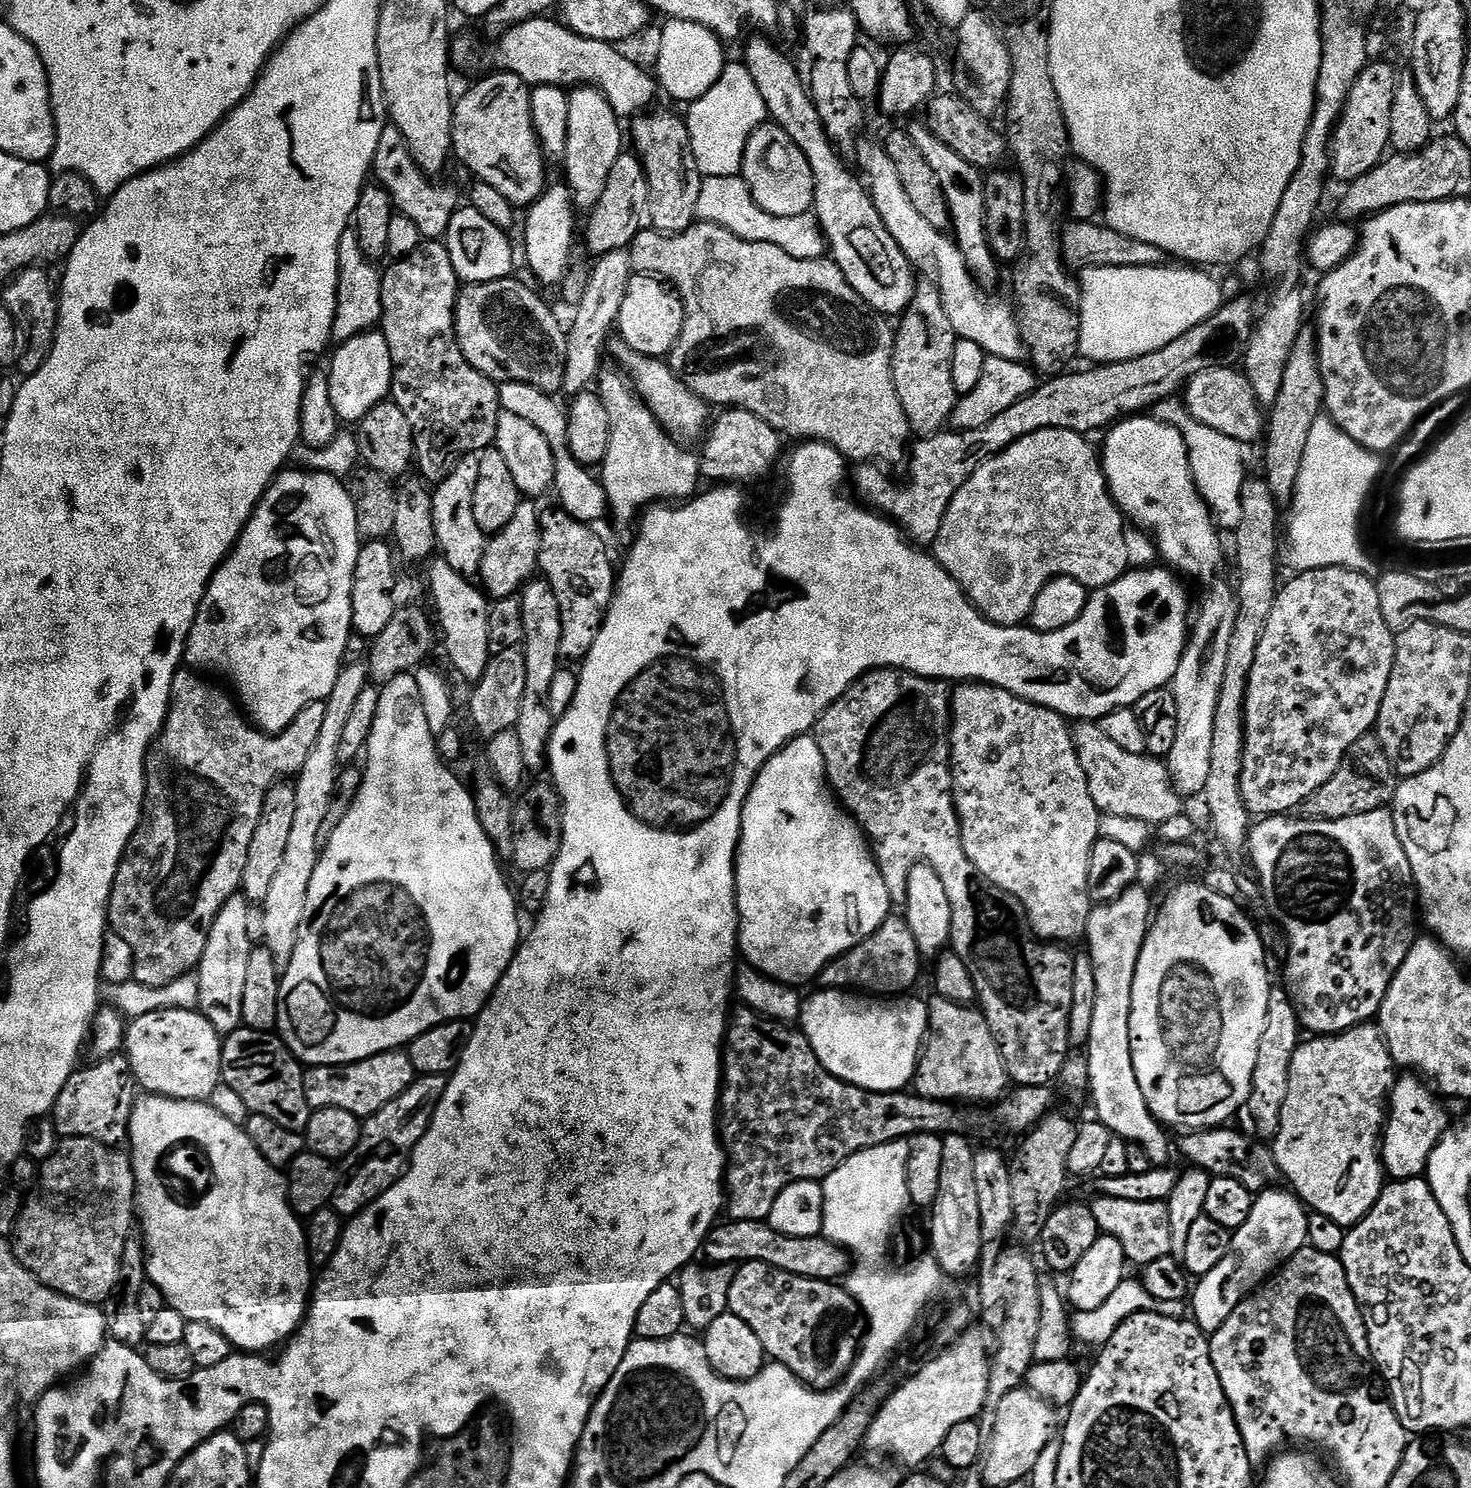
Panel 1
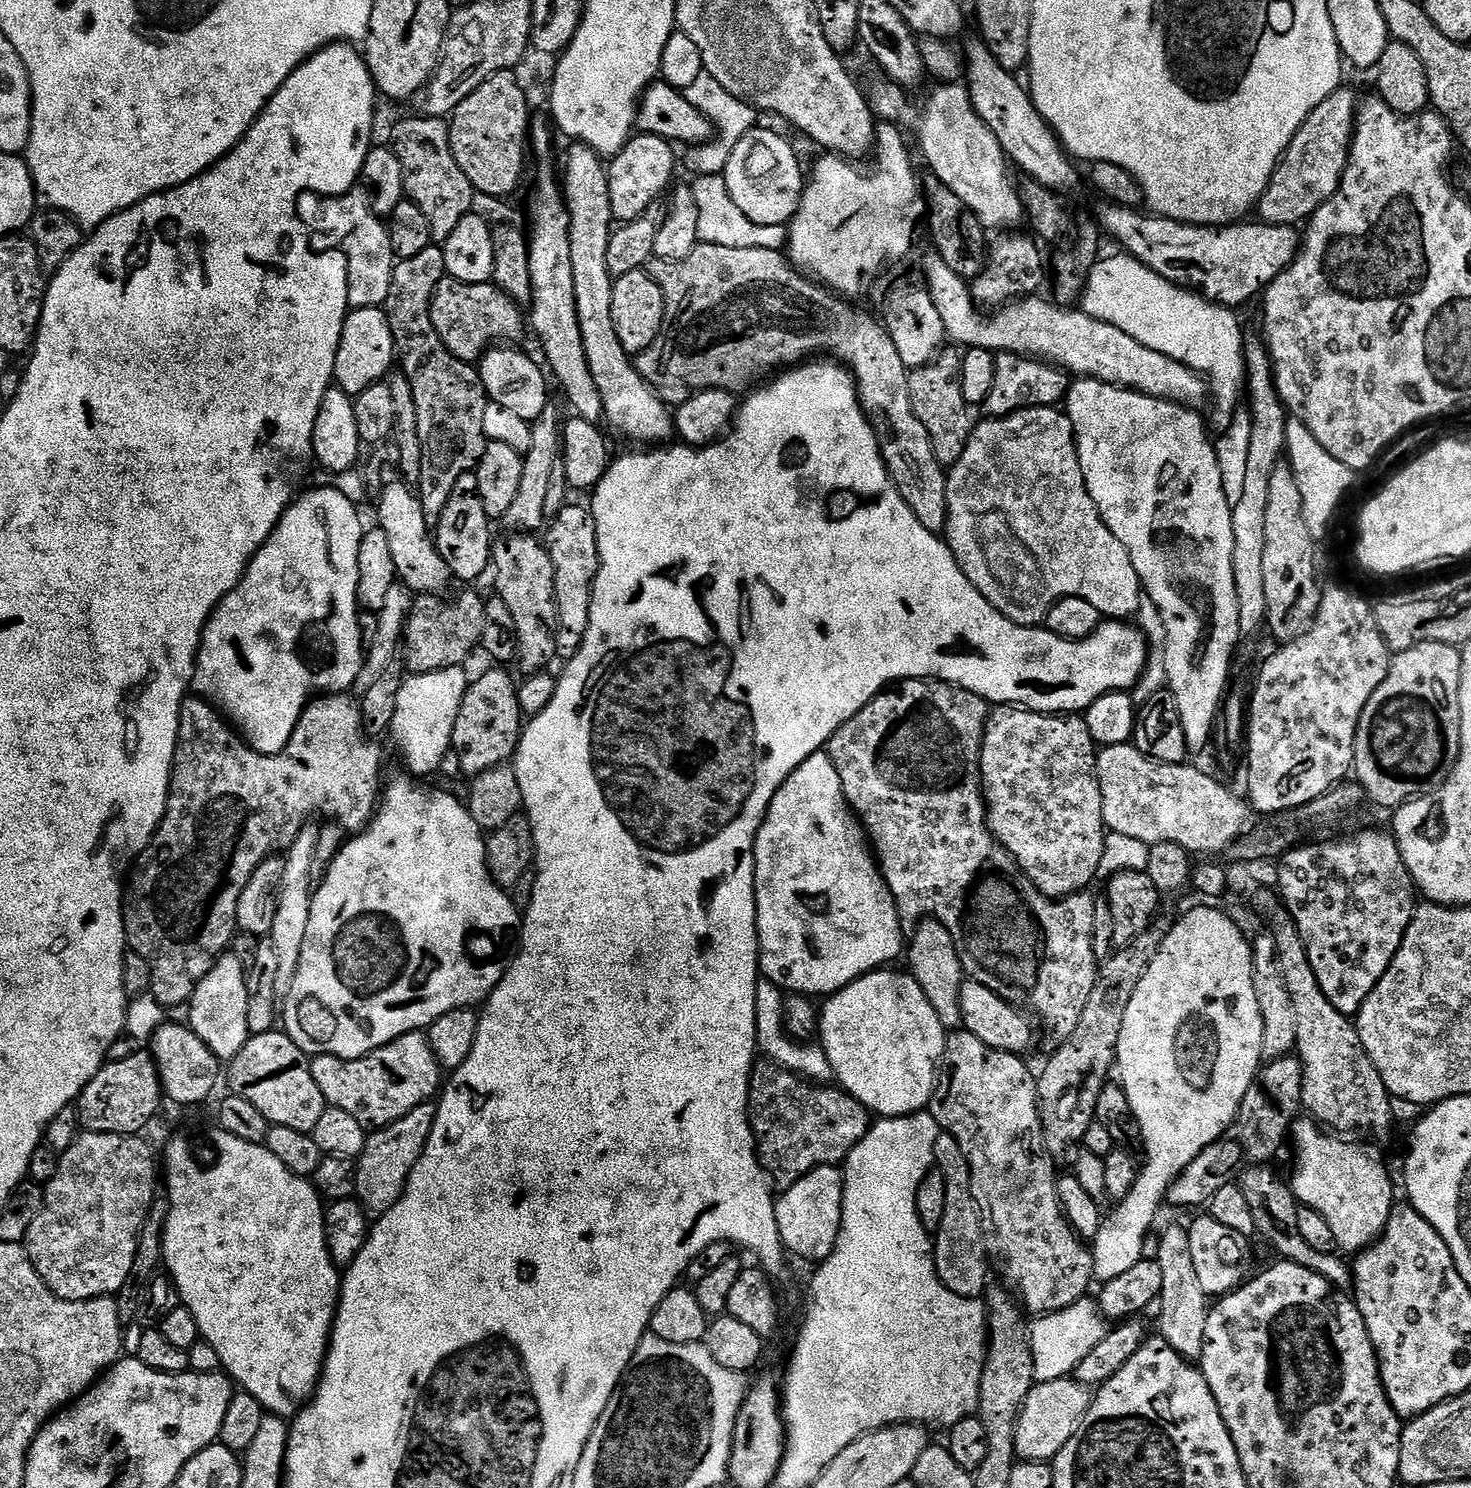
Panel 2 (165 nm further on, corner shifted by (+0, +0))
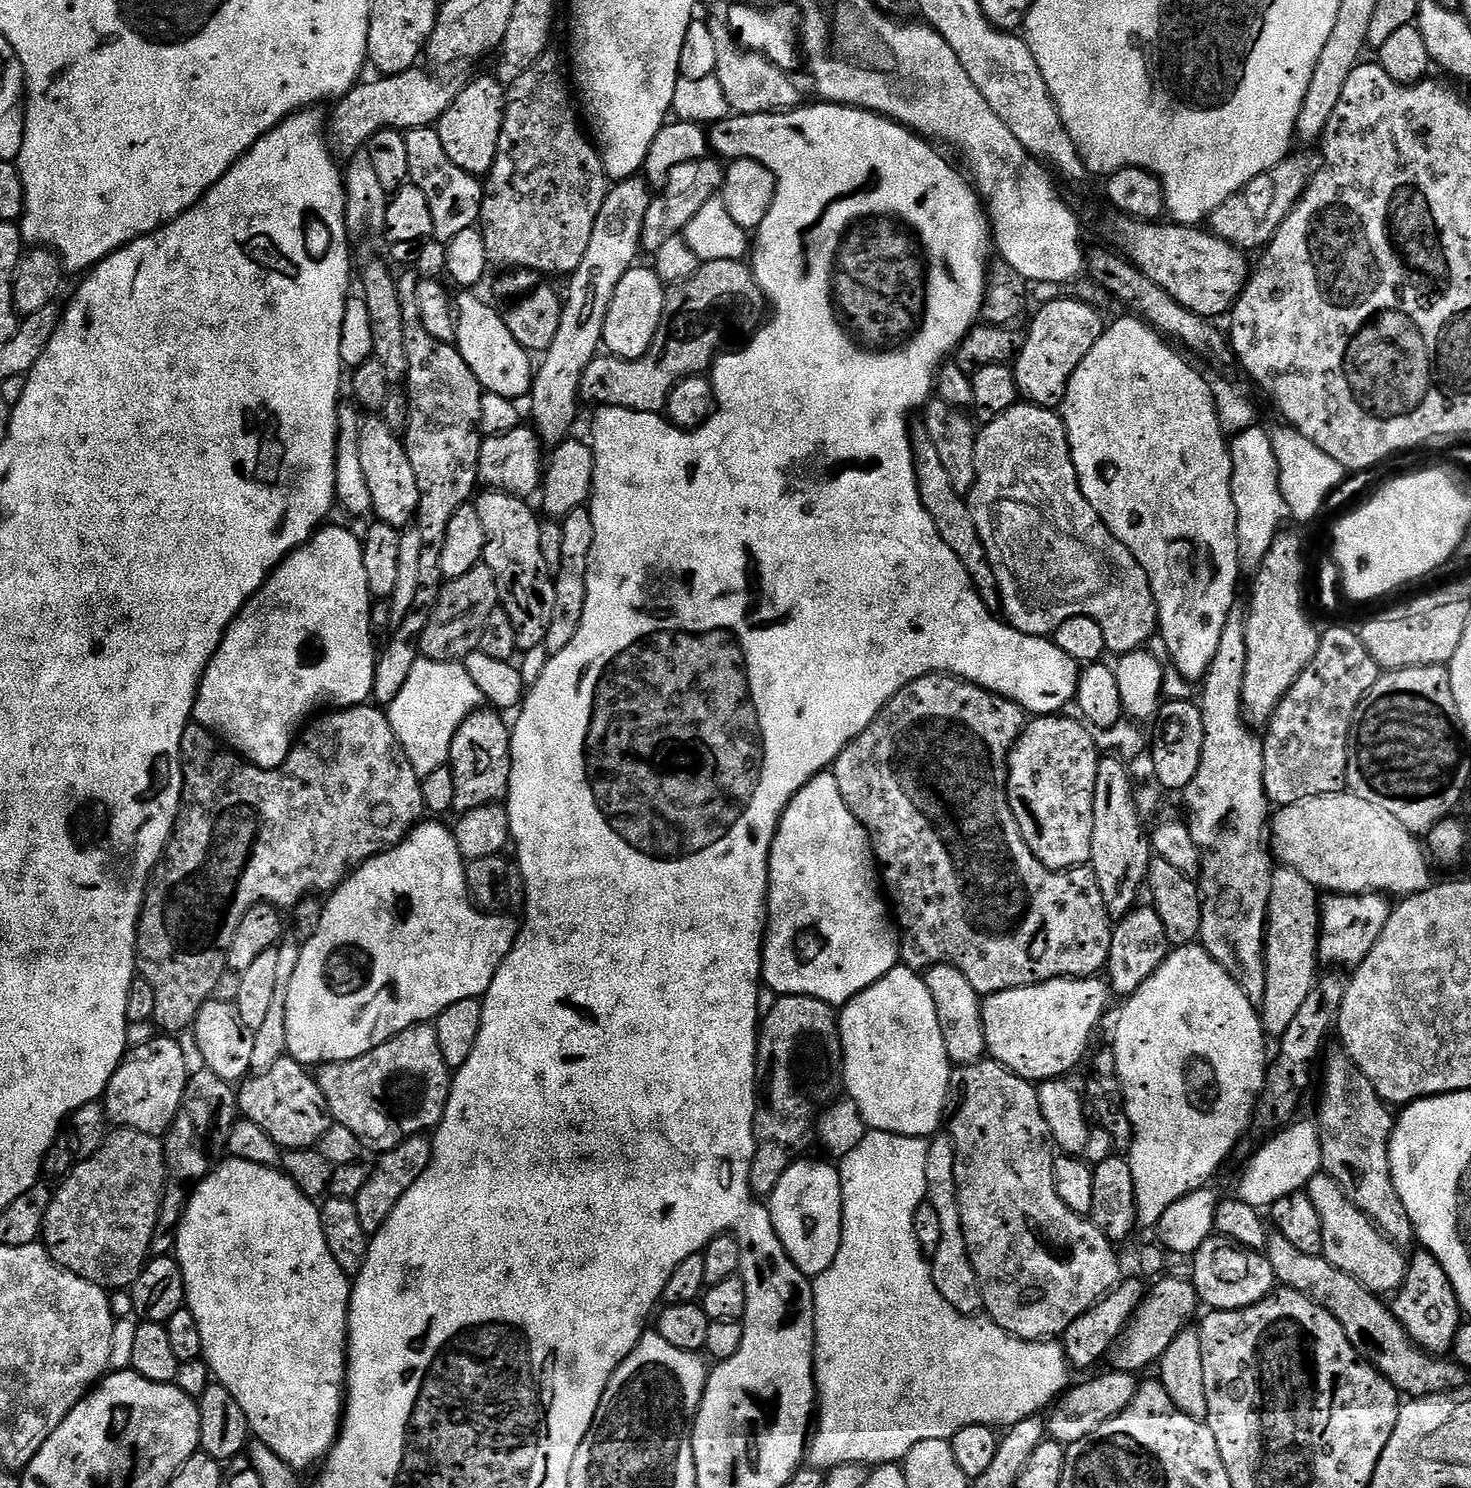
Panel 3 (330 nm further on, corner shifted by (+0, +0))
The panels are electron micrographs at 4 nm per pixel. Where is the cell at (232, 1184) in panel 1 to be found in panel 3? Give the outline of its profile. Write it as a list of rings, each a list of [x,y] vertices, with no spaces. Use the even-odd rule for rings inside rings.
[[[224,1158],[220,1165],[218,1163],[208,1172],[204,1179],[195,1185],[194,1191],[191,1193],[184,1211],[184,1217],[180,1219],[180,1226],[176,1230],[176,1246],[174,1249],[174,1258],[180,1263],[180,1269],[184,1275],[184,1299],[186,1307],[190,1310],[190,1314],[194,1314],[194,1318],[198,1321],[198,1330],[202,1334],[202,1357],[213,1377],[226,1390],[230,1390],[230,1394],[234,1394],[234,1402],[238,1402],[238,1406],[242,1406],[242,1414],[246,1414],[248,1426],[251,1435],[255,1437],[261,1444],[265,1444],[278,1454],[282,1461],[288,1463],[295,1470],[303,1470],[302,1468],[312,1468],[321,1463],[331,1452],[332,1447],[336,1445],[336,1437],[340,1434],[340,1426],[342,1423],[342,1413],[346,1403],[346,1381],[348,1378],[348,1307],[352,1301],[353,1281],[344,1273],[342,1266],[338,1266],[338,1262],[334,1262],[334,1254],[330,1254],[330,1246],[326,1246],[326,1234],[322,1234],[322,1218],[320,1217],[320,1208],[317,1201],[311,1196],[307,1196],[291,1178],[289,1178],[279,1167],[267,1168],[266,1166],[258,1166],[258,1162],[246,1162],[235,1158]]]

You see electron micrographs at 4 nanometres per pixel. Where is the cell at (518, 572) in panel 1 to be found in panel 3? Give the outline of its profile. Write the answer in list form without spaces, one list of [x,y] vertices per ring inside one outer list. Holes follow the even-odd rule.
[[[633,178],[630,180],[618,180],[609,187],[608,193],[606,194],[606,202],[602,202],[602,210],[598,210],[598,222],[594,222],[594,234],[590,234],[590,246],[586,246],[586,254],[582,254],[582,262],[578,262],[578,266],[570,274],[570,279],[567,281],[567,283],[569,282],[568,296],[566,292],[562,300],[562,318],[558,322],[558,334],[554,334],[554,342],[548,348],[547,352],[543,353],[541,360],[544,361],[541,362],[540,368],[538,364],[534,372],[532,391],[530,393],[530,401],[532,400],[532,421],[530,421],[530,424],[536,435],[540,437],[541,445],[555,446],[563,442],[563,440],[569,439],[570,432],[568,432],[568,427],[576,420],[576,404],[579,405],[581,403],[580,383],[582,382],[582,374],[586,374],[586,366],[590,366],[590,362],[596,359],[598,353],[601,351],[604,343],[606,314],[610,310],[610,302],[614,298],[614,290],[618,290],[618,282],[622,282],[624,275],[626,275],[626,273],[637,263],[636,255],[641,255],[642,249],[640,246],[640,239],[642,238],[642,226],[646,222],[646,212],[650,210],[653,195],[653,189],[650,187],[647,179]]]

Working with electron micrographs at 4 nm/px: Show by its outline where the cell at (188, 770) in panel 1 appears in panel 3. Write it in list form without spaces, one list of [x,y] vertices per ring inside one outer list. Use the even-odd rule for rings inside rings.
[[[357,706],[329,711],[319,720],[313,719],[299,733],[298,743],[292,753],[277,768],[257,768],[248,763],[237,753],[229,750],[217,737],[207,732],[201,724],[189,723],[182,734],[180,747],[180,769],[184,775],[184,795],[176,828],[172,832],[168,844],[164,847],[164,857],[156,865],[148,881],[148,891],[144,894],[144,907],[140,910],[140,925],[136,928],[136,959],[139,975],[150,982],[154,989],[154,1014],[152,1020],[155,1027],[164,1034],[180,1034],[193,1027],[196,1015],[202,1006],[213,999],[218,986],[218,978],[229,971],[227,954],[234,942],[235,931],[244,915],[251,910],[253,904],[271,904],[273,908],[291,910],[299,900],[312,894],[328,894],[340,887],[357,868],[364,865],[372,856],[396,847],[400,841],[408,837],[408,833],[425,819],[426,809],[422,790],[421,777],[417,776],[414,766],[410,766],[410,758],[404,756],[402,746],[394,734],[388,721],[387,711],[376,706]]]

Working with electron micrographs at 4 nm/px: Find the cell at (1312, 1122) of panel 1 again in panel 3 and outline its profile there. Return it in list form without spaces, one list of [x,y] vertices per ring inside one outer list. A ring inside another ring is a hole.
[[[1327,1174],[1315,1176],[1306,1191],[1310,1202],[1314,1202],[1314,1210],[1318,1210],[1318,1218],[1322,1218],[1324,1259],[1338,1266],[1342,1274],[1350,1274],[1350,1278],[1362,1282],[1366,1290],[1377,1294],[1399,1292],[1408,1273],[1405,1253],[1389,1242],[1370,1217],[1346,1198],[1334,1177]]]

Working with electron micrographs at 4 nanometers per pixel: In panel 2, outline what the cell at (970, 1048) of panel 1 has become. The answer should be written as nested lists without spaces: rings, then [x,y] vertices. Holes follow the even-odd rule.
[[[963,1030],[949,1031],[946,1036],[944,1058],[942,1061],[943,1067],[945,1069],[948,1067],[948,1072],[941,1071],[939,1073],[936,1089],[932,1091],[930,1111],[933,1118],[938,1122],[941,1133],[953,1136],[958,1142],[958,1147],[962,1150],[962,1154],[966,1154],[966,1162],[970,1166],[970,1186],[974,1194],[974,1202],[980,1211],[980,1221],[984,1223],[984,1245],[989,1257],[995,1260],[995,1271],[997,1268],[1008,1279],[1009,1285],[1007,1284],[1007,1287],[1014,1293],[1025,1313],[1031,1314],[1031,1312],[1036,1312],[1032,1314],[1047,1314],[1050,1312],[1060,1312],[1066,1306],[1076,1304],[1079,1300],[1085,1299],[1089,1295],[1088,1287],[1094,1284],[1096,1271],[1094,1270],[1094,1258],[1092,1257],[1091,1247],[1081,1241],[1072,1225],[1068,1223],[1068,1219],[1064,1217],[1064,1211],[1060,1205],[1058,1190],[1056,1189],[1058,1179],[1058,1171],[1056,1172],[1054,1164],[1056,1162],[1048,1147],[1044,1145],[1044,1131],[1040,1129],[1037,1077],[1020,1060],[1023,1059],[1017,1053],[994,1050],[990,1046],[986,1046],[986,1042],[982,1042],[982,1038],[974,1038],[974,1034]]]

